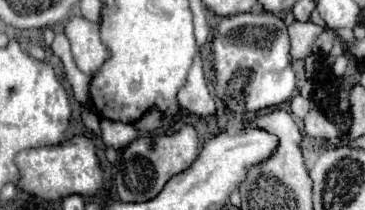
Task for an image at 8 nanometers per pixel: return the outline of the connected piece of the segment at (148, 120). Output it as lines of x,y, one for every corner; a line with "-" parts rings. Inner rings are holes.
152,109
144,114
142,118
134,122
132,125
138,129
139,133
152,133
158,128
158,124
162,123
162,113
158,109

